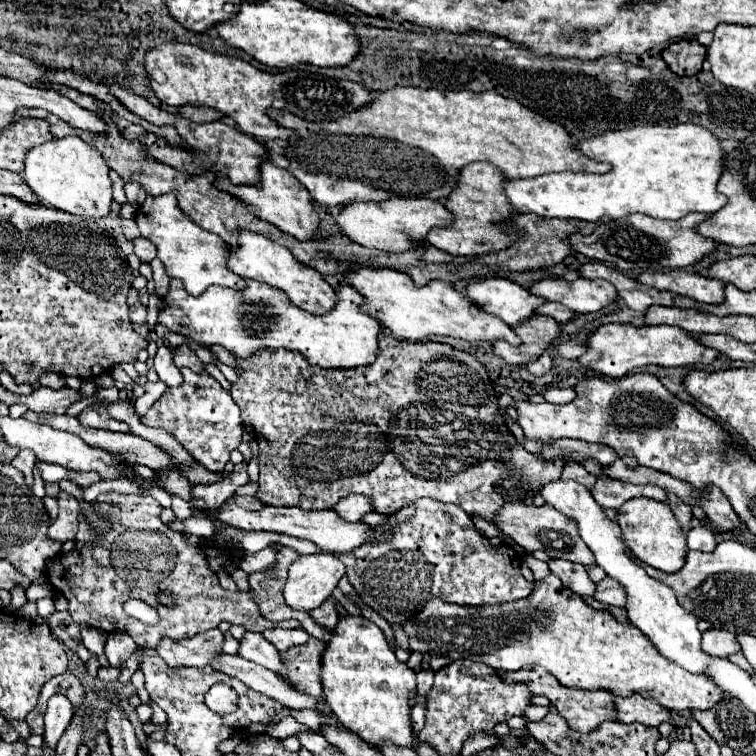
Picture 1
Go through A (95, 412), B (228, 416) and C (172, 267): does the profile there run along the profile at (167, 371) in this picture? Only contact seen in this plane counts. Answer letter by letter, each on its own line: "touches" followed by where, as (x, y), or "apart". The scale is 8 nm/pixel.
A: apart
B: touches (182, 379)
C: apart

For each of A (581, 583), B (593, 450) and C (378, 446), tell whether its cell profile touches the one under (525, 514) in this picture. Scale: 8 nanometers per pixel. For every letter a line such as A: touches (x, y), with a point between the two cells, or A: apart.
A: touches (569, 560)
B: apart
C: touches (503, 505)

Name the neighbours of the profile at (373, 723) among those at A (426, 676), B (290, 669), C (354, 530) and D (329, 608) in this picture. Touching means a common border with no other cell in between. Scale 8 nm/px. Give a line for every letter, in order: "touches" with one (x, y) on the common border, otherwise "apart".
A: touches (415, 683)
B: touches (321, 669)
C: apart
D: touches (337, 623)

